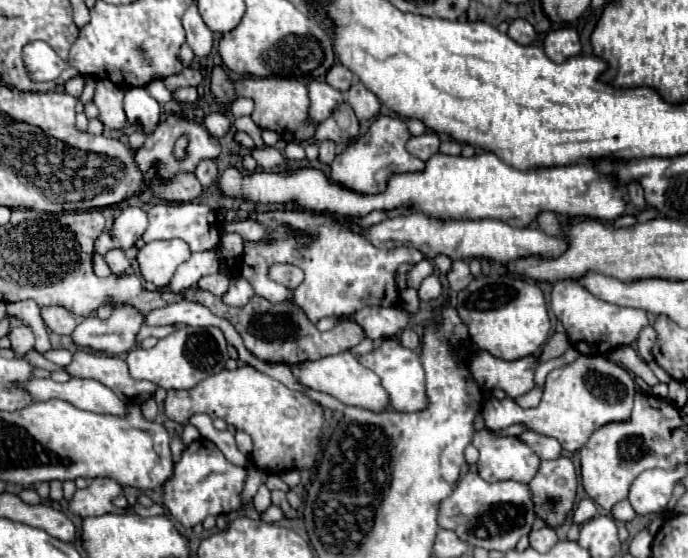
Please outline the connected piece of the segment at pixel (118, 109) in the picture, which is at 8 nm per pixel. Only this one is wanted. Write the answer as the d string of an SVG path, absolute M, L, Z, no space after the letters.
M98 81L94 105L100 111L98 119L106 129L124 129L126 115L122 109L122 97L124 91L118 85L112 85L112 81Z

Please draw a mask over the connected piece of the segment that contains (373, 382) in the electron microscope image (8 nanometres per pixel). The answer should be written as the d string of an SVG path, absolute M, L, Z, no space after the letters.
M350 351L338 353L338 355L328 355L322 357L320 361L306 361L304 365L292 367L292 373L300 379L302 385L312 387L316 391L324 391L336 399L340 399L346 405L354 405L360 409L368 409L374 413L382 413L390 407L390 397L386 393L386 389L380 383L380 377L370 371L368 367L364 367Z

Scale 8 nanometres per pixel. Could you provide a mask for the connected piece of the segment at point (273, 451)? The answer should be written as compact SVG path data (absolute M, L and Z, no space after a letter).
M250 365L238 367L234 371L222 369L192 389L168 391L168 419L186 425L194 413L206 413L212 419L220 417L234 429L246 431L254 441L250 461L264 473L312 469L316 465L316 457L320 453L320 431L324 427L324 409L304 393L288 389L280 381L256 371Z

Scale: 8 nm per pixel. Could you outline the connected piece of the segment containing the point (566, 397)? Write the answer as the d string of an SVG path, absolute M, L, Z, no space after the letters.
M580 355L574 363L548 373L544 395L538 407L524 409L514 399L488 399L484 403L484 419L490 431L508 425L524 425L540 435L554 437L566 451L578 451L584 441L608 421L626 421L632 411L636 389L632 375L602 355Z

